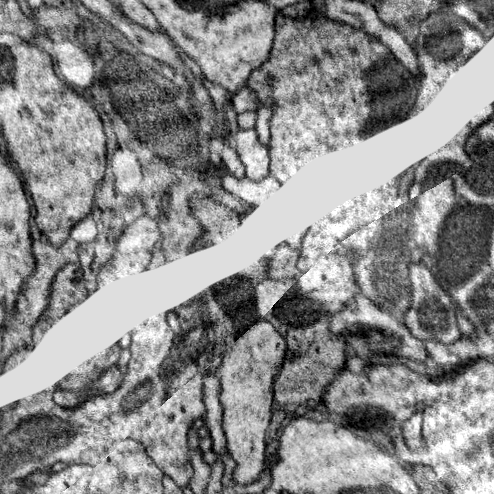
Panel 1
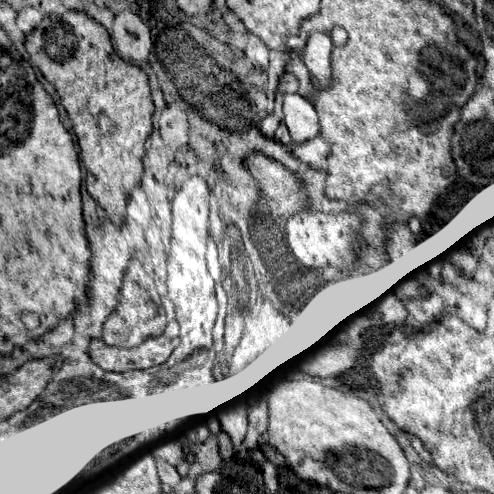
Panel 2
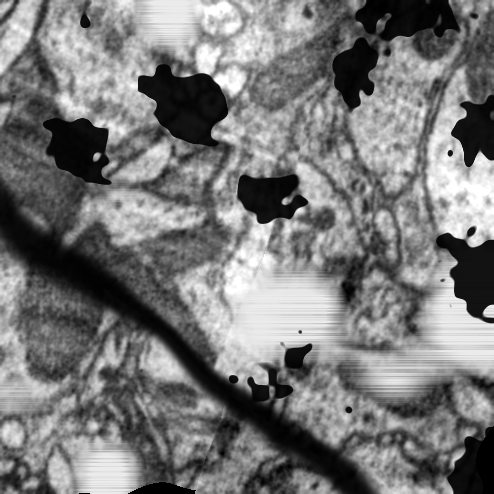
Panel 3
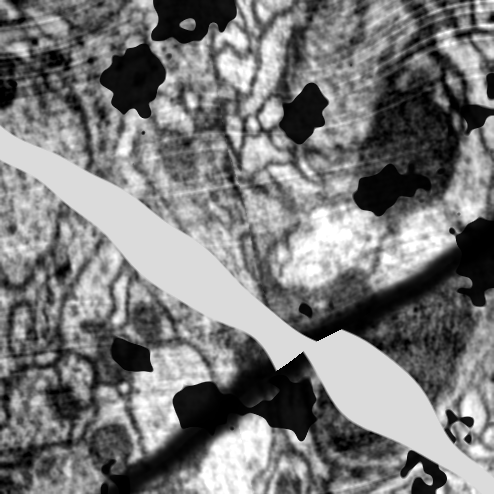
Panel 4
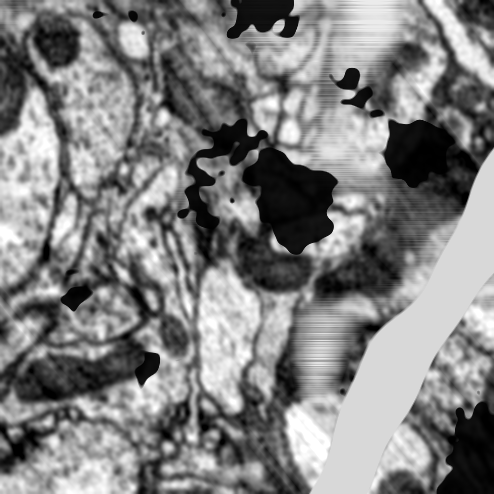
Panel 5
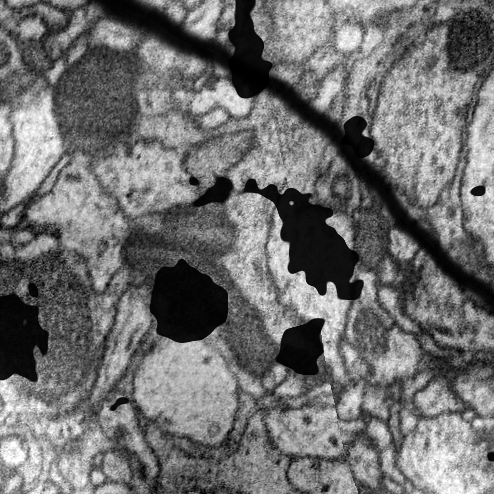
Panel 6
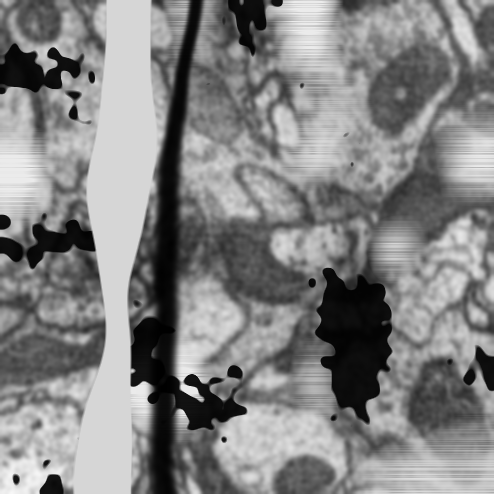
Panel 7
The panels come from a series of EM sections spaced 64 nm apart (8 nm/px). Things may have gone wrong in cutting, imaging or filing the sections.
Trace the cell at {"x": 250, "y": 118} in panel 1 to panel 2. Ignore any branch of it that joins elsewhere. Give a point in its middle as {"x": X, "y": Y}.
{"x": 289, "y": 84}

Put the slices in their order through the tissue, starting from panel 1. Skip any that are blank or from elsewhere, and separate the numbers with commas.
1, 2, 7, 5, 3, 4, 6

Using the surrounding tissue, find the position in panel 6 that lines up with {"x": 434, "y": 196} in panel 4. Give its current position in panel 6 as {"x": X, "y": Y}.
{"x": 68, "y": 161}

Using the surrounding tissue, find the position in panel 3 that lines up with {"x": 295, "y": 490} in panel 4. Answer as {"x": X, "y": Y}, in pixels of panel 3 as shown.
{"x": 114, "y": 396}

